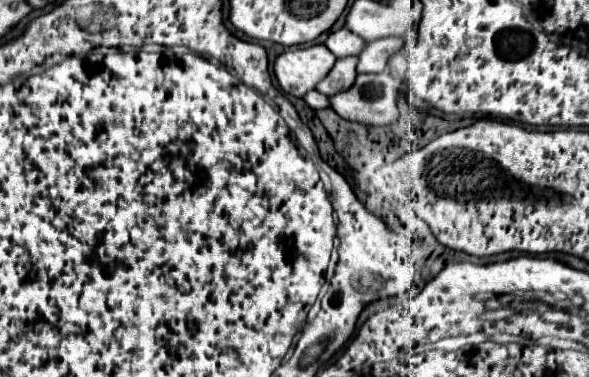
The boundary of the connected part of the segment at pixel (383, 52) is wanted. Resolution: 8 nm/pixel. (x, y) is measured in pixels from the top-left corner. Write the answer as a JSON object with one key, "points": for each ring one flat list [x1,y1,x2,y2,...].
{"points":[[386,36,374,42,368,42,364,50,358,54,358,72,382,72,386,60,402,48,404,40,397,36]]}

